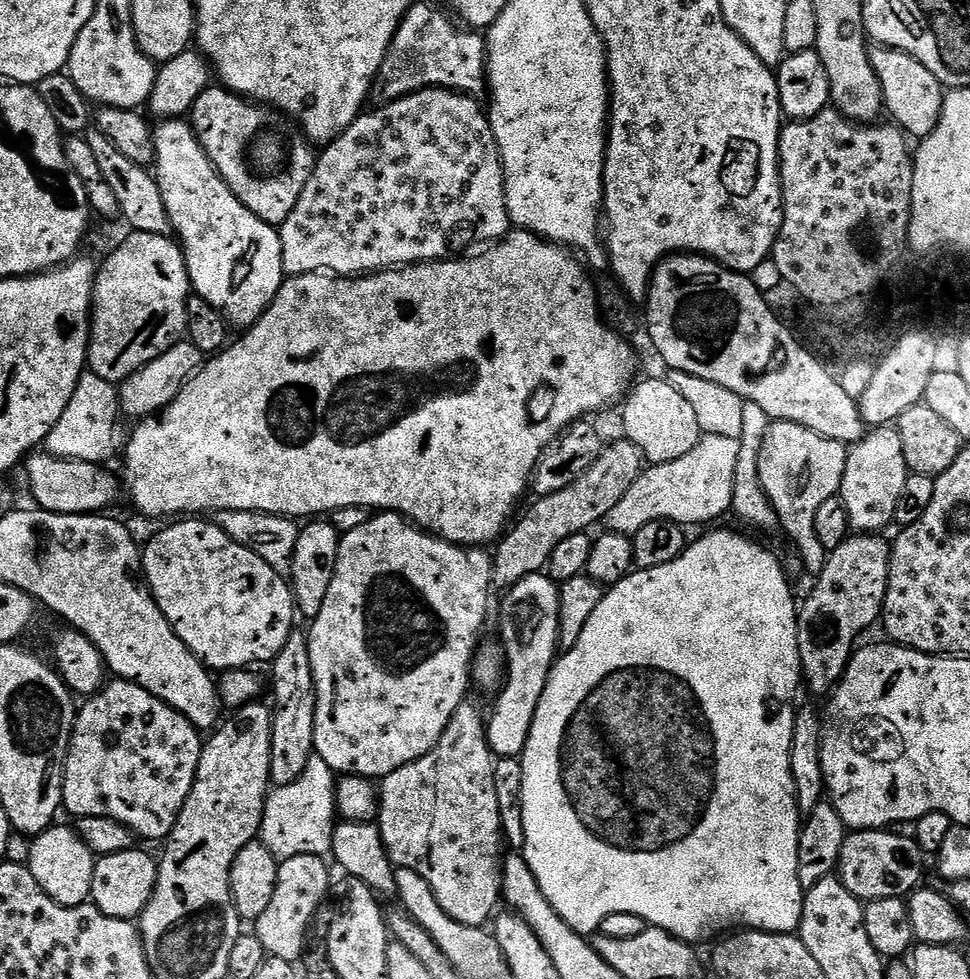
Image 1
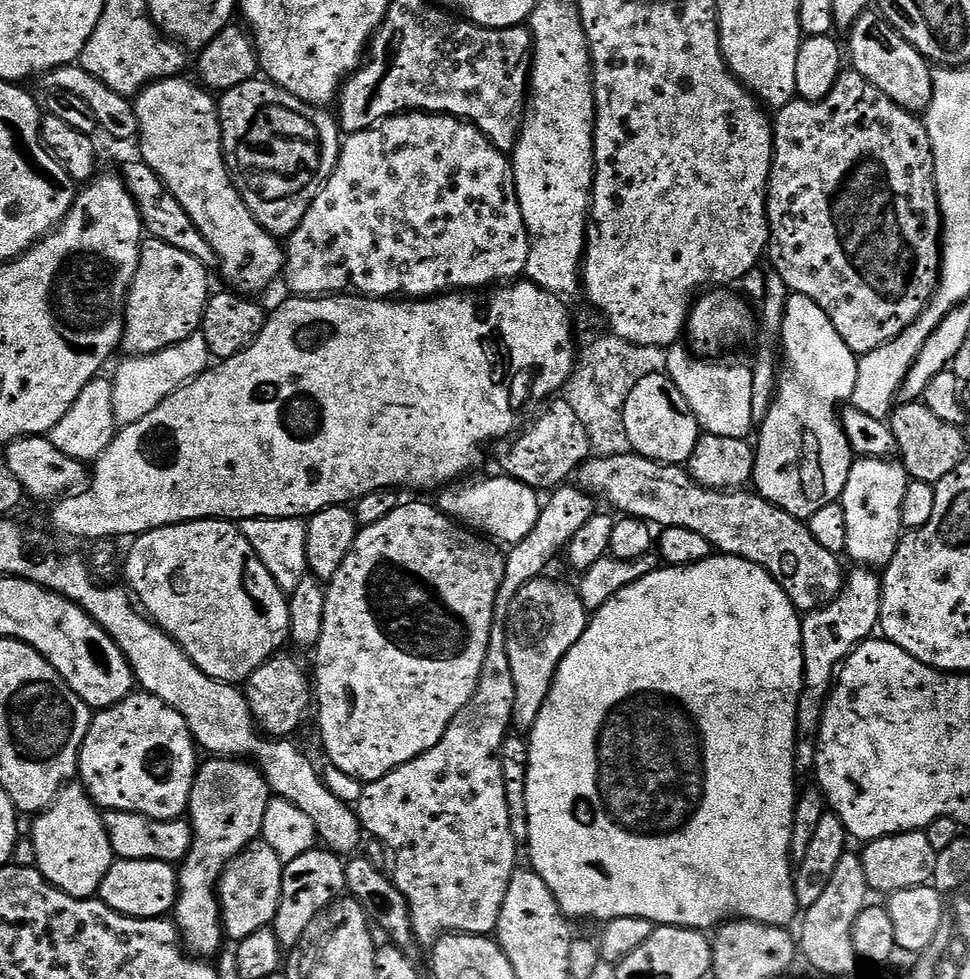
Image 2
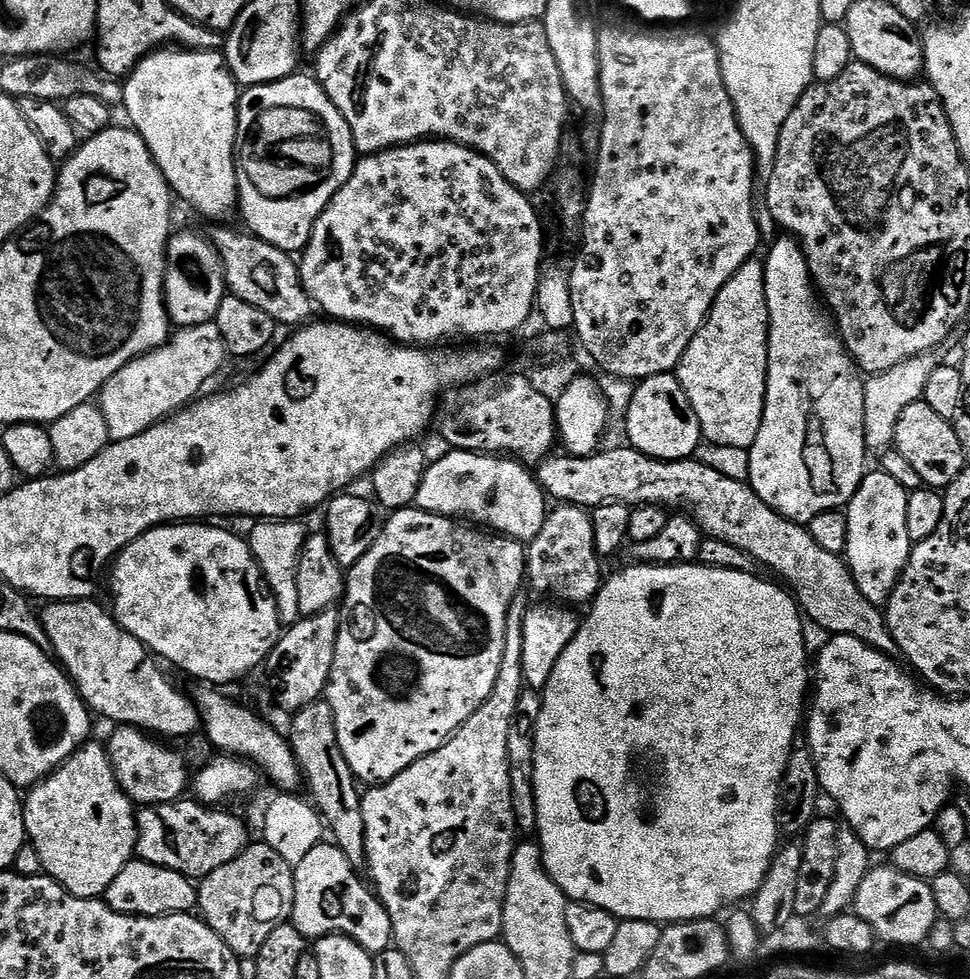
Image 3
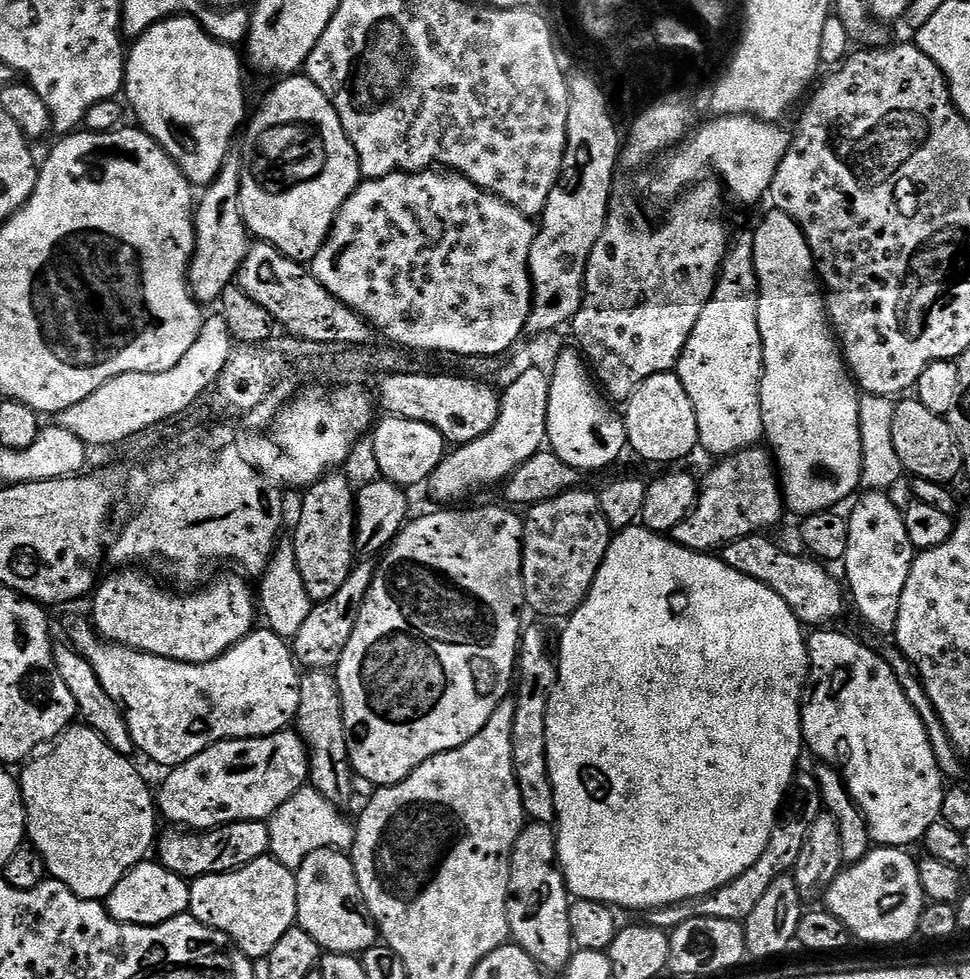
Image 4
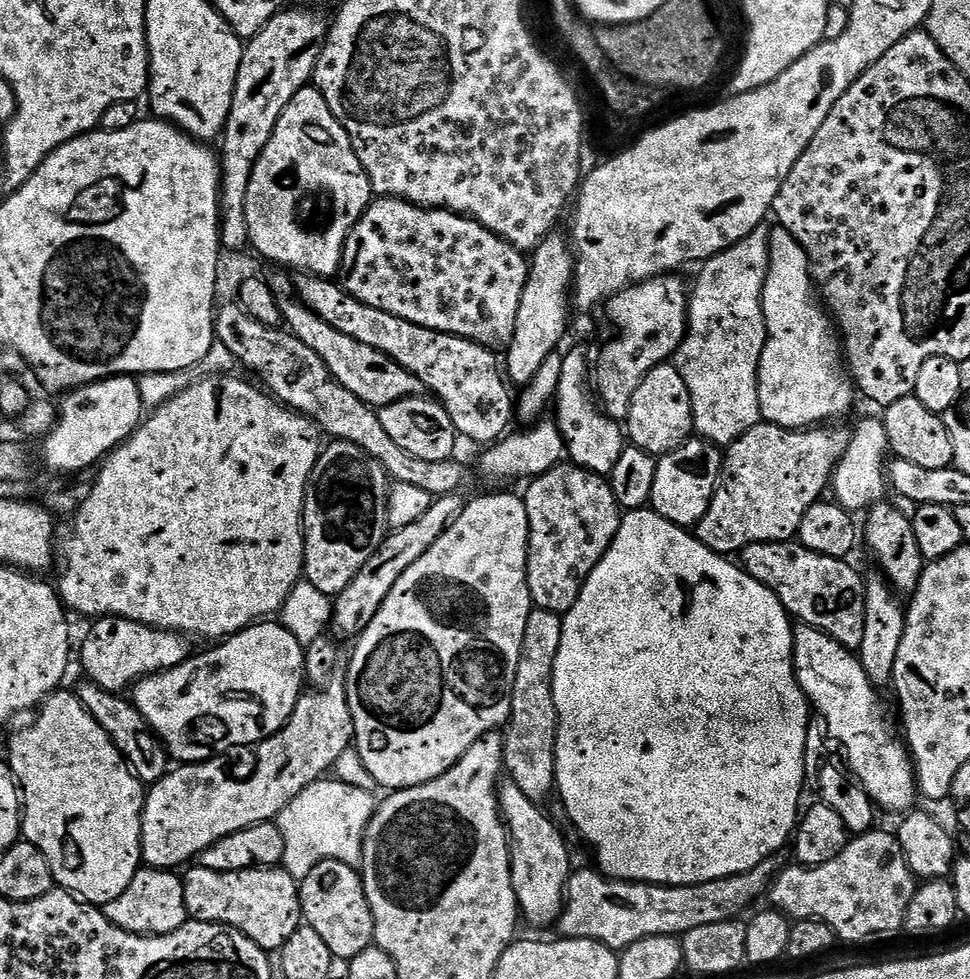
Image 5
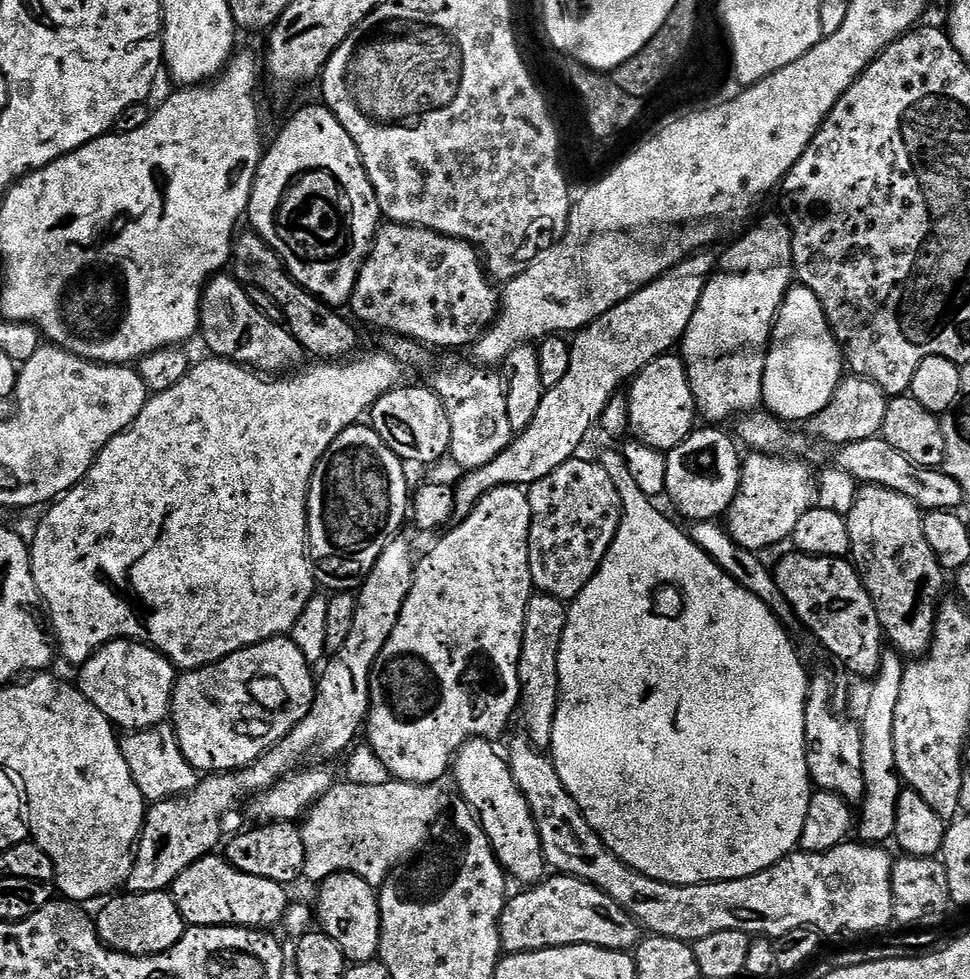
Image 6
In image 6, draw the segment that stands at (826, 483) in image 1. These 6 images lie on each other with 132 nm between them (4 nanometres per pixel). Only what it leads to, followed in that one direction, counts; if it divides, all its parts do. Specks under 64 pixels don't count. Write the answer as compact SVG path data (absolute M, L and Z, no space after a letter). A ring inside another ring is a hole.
M794 284L784 295L784 301L776 315L776 324L772 327L772 345L768 348L768 361L764 371L763 407L782 420L811 421L812 417L817 416L822 410L826 410L826 406L834 398L834 394L845 376L844 351L836 341L822 302L818 302L818 294L814 294L804 285Z

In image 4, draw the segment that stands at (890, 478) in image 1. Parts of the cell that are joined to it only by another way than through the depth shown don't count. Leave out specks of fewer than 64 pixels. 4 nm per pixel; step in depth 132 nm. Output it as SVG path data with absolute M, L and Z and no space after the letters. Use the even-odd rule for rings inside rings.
M868 490L863 494L865 496L853 506L852 513L846 516L850 542L846 542L846 554L842 561L843 579L851 603L852 600L856 603L861 618L874 631L892 634L898 622L902 590L906 590L906 578L910 578L914 549L910 534L906 534L901 505L896 505L884 490Z

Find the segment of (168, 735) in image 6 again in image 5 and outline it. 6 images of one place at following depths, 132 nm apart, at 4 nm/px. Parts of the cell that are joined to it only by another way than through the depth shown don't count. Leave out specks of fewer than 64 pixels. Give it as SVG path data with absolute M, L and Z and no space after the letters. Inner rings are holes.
M84 682L84 685L78 688L78 695L82 706L86 706L94 722L98 722L102 730L106 730L106 734L114 742L114 746L122 754L122 758L139 778L141 784L145 786L157 784L170 771L168 749L161 744L160 737L153 732L146 718L142 718L142 714L131 699L115 692L102 690L97 684L91 682Z

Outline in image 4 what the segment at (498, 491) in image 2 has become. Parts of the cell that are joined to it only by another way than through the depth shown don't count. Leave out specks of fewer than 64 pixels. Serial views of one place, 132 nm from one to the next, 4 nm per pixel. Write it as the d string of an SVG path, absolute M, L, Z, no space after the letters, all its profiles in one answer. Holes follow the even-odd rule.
M532 369L503 389L498 421L482 438L459 445L445 455L427 481L431 496L440 502L450 502L476 488L499 485L514 469L540 452L547 443L549 382L549 375Z

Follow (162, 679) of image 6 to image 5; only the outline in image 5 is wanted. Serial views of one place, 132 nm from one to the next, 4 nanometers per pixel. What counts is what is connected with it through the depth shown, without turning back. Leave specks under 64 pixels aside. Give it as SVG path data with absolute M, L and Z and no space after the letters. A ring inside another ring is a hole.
M101 616L88 632L84 645L79 645L80 664L89 681L107 692L123 693L137 680L159 672L169 672L190 655L189 641L183 635L164 632L161 628L147 628L121 616ZM185 640L185 641L184 641ZM125 688L125 690L123 689Z

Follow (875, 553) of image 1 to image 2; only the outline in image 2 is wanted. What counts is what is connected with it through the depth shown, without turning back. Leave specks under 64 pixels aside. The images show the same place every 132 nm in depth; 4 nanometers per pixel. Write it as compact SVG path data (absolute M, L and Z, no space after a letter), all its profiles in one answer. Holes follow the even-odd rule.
M856 566L853 569L853 572L847 573L844 591L829 604L807 613L802 620L804 689L796 715L796 767L801 773L813 771L816 746L820 743L820 723L840 665L859 644L863 644L877 631L880 622L881 573L867 566Z

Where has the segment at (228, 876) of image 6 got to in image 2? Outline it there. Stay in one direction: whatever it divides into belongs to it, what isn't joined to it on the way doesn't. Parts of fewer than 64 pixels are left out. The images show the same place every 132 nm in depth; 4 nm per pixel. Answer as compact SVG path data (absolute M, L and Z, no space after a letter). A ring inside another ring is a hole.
M263 838L252 841L247 848L242 849L228 864L220 876L218 895L220 898L220 922L224 926L225 937L229 941L238 942L242 938L250 938L254 930L269 927L276 918L278 902L282 898L282 878L284 877L285 861L274 854L274 849Z

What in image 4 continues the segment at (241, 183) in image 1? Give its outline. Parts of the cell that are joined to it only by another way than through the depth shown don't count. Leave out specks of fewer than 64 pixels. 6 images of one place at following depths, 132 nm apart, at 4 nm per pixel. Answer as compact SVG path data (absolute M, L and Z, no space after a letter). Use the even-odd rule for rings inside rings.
M289 74L279 83L261 102L260 109L253 116L251 113L242 132L244 152L240 156L240 205L244 225L257 241L274 246L283 256L307 265L326 242L346 198L350 198L350 194L362 183L360 163L330 98L322 94L309 76Z

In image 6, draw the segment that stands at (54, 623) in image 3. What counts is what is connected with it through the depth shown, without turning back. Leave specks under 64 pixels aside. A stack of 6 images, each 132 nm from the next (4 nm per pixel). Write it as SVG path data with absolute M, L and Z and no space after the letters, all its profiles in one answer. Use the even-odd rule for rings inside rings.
M288 636L263 640L205 668L185 671L172 691L170 713L182 754L200 774L250 766L310 714L317 686L311 671Z

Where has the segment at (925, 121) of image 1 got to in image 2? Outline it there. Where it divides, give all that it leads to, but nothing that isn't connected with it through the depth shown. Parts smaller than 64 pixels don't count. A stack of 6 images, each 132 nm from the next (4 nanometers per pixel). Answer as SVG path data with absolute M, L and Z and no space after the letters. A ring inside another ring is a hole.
M869 10L862 13L847 36L846 52L850 57L851 67L862 74L862 78L878 86L878 90L882 90L886 98L890 98L907 112L927 113L934 94L933 65L914 46L910 46L910 42L906 42L906 38L902 38L902 34L894 30L894 26L888 24L883 12Z

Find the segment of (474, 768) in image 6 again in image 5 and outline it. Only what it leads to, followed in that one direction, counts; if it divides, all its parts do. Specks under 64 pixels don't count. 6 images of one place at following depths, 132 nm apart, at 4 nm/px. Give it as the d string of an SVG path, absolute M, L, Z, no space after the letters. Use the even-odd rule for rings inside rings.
M505 779L499 785L496 793L500 803L500 816L504 820L504 827L508 830L508 842L512 849L512 881L514 882L514 894L516 895L516 907L532 924L544 928L547 924L555 925L560 918L560 912L564 909L564 890L568 886L568 878L574 871L572 860L568 857L568 846L560 834L559 828L551 818L543 811L541 805L534 803L514 782Z

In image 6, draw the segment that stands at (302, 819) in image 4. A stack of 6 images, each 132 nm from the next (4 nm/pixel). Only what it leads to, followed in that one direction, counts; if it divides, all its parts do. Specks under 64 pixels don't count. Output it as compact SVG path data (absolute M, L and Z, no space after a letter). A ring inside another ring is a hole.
M390 778L384 785L378 786L333 783L332 789L308 809L302 820L300 833L306 846L303 879L323 882L339 872L353 872L367 884L383 885L395 873L392 871L401 867L400 860L411 861L429 843L428 835L431 832L433 835L434 825L442 816L438 789L439 787L431 784L407 784L404 780L395 778Z

